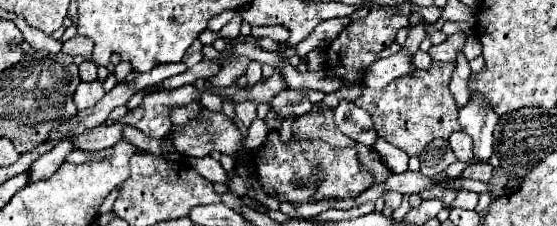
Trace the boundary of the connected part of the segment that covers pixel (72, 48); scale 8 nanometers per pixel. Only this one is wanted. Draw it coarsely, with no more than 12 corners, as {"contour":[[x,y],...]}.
{"contour":[[74,36],[62,44],[62,52],[90,60],[88,38]]}

